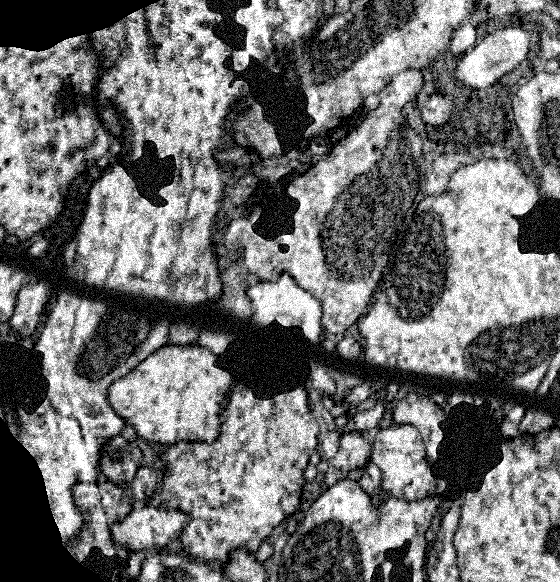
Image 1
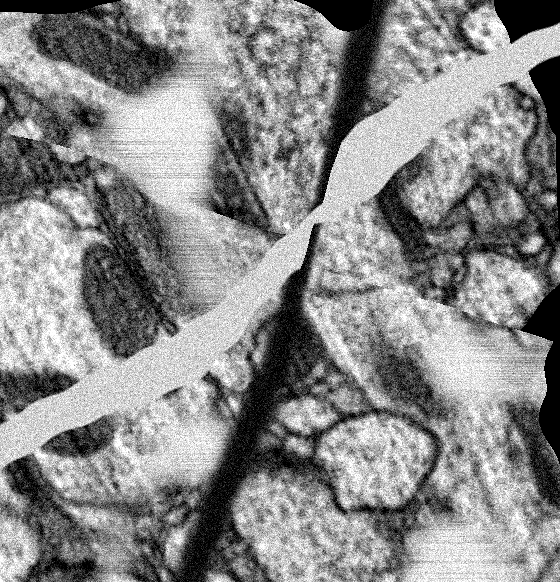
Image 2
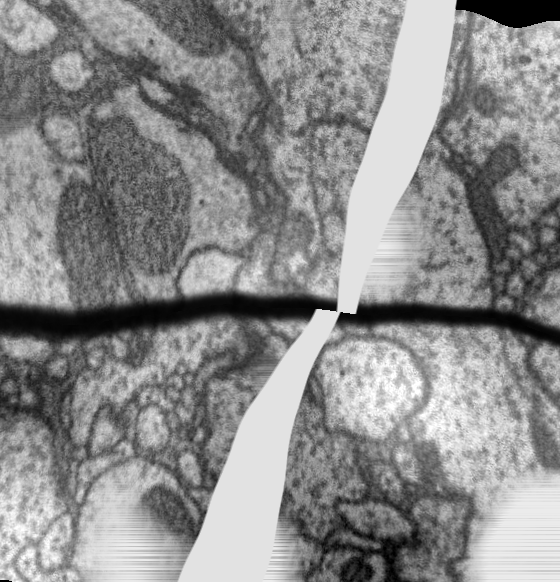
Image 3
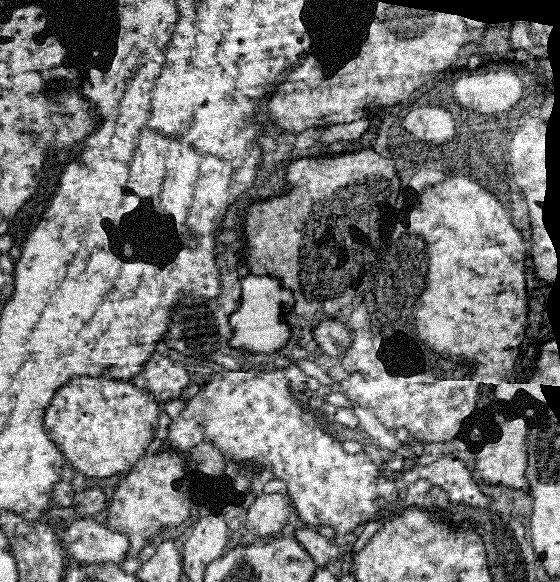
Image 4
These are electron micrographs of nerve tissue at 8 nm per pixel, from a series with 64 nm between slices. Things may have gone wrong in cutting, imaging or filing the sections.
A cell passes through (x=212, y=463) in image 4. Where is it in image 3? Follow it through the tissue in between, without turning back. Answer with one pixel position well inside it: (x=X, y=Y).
(x=217, y=365)

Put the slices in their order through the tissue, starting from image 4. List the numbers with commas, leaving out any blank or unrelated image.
4, 3, 2, 1

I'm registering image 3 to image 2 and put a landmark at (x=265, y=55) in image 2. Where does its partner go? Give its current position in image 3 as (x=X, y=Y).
(x=301, y=28)

